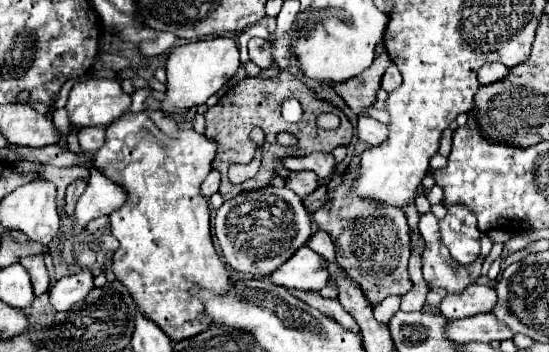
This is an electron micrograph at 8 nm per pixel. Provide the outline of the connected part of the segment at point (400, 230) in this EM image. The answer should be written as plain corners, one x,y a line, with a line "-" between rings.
334,174
328,182
328,204
314,212
312,218
318,228
326,230
334,240
336,254
348,254
348,266
342,266
352,280
356,280
366,294
368,302
374,306
386,296
402,296
412,290
412,280
408,276
410,258
410,228
406,216
400,208
394,208
372,198
360,198
352,194
354,174

